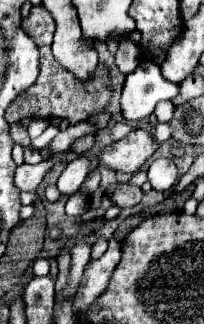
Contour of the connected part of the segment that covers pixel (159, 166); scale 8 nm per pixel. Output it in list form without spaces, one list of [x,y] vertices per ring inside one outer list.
[[[157,158],[149,166],[149,182],[153,190],[169,192],[179,182],[179,172],[177,172],[175,162],[171,158]]]

